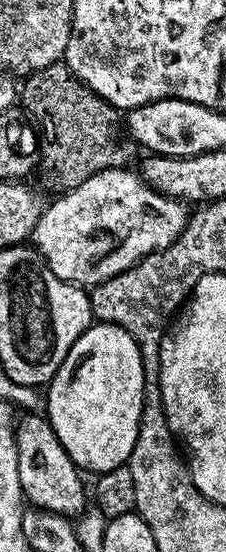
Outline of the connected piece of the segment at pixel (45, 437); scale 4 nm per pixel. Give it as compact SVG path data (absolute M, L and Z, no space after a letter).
M38 413L26 414L30 415L23 419L21 416L16 423L18 468L25 502L45 511L54 511L58 515L77 516L88 503L88 489L82 485L83 472L74 464L72 457L68 457L64 445L60 445L50 420Z

